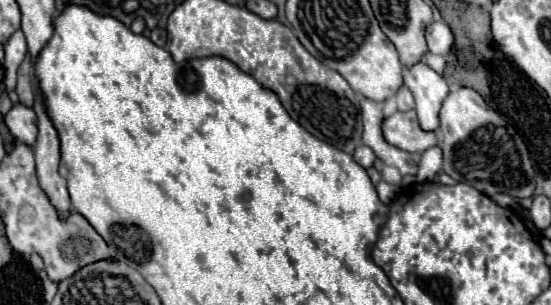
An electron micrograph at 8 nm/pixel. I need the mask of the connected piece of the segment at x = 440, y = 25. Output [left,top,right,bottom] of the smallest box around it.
[425,22,453,54]

